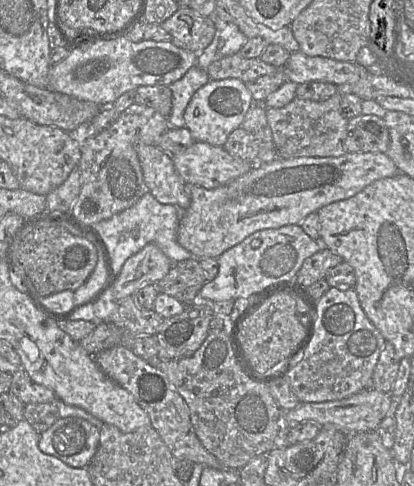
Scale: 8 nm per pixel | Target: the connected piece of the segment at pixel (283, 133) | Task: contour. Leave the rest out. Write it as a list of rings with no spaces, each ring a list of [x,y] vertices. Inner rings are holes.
[[[340,89],[328,100],[317,102],[295,98],[283,108],[266,108],[267,122],[272,130],[273,144],[280,158],[340,157],[346,154],[344,140],[348,119],[341,113],[345,89]]]

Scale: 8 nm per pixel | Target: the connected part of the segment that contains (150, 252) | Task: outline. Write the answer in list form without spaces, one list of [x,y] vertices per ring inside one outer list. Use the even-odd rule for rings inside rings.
[[[147,244],[129,257],[116,275],[115,297],[124,300],[134,296],[141,287],[157,283],[168,274],[173,264],[156,244]]]

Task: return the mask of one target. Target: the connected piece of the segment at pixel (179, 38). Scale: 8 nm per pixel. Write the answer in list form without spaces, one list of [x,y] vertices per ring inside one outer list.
[[[189,7],[179,9],[159,24],[171,36],[171,42],[186,51],[200,53],[214,39],[216,28],[211,17],[197,14]]]

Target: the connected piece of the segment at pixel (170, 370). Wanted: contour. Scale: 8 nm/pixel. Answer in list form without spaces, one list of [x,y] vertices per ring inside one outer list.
[[[210,329],[203,344],[192,355],[187,357],[182,357],[179,359],[174,359],[174,360],[161,360],[157,366],[168,376],[170,383],[174,386],[176,391],[186,402],[190,411],[190,420],[191,420],[192,426],[194,428],[194,431],[197,437],[201,441],[202,445],[209,453],[214,455],[220,461],[220,463],[225,467],[225,469],[240,470],[252,458],[258,455],[268,454],[272,449],[277,447],[277,445],[279,444],[279,432],[281,429],[281,422],[282,422],[282,416],[284,411],[282,411],[279,408],[275,399],[271,395],[269,391],[269,385],[253,382],[241,371],[241,369],[239,368],[239,366],[235,361],[234,355],[230,346],[230,342],[226,334],[226,330]]]

